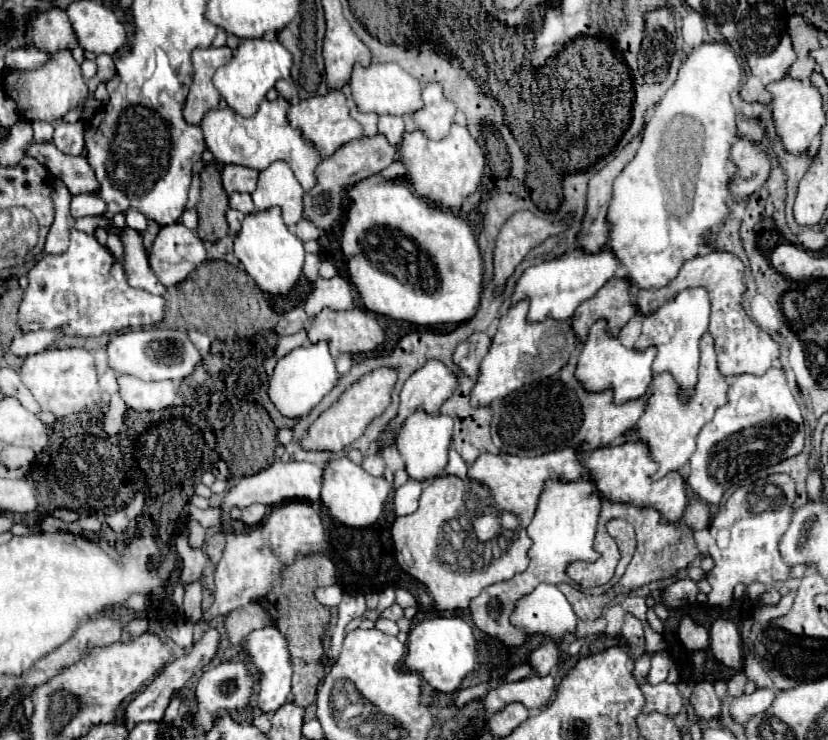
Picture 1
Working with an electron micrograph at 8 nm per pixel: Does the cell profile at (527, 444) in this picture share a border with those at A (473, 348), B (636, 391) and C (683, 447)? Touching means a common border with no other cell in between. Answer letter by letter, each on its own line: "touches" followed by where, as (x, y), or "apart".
A: apart
B: touches (604, 389)
C: touches (643, 412)

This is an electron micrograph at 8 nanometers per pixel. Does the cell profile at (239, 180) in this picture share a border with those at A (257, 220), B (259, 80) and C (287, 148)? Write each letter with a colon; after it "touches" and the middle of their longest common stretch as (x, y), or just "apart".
A: apart
B: apart
C: touches (243, 166)

